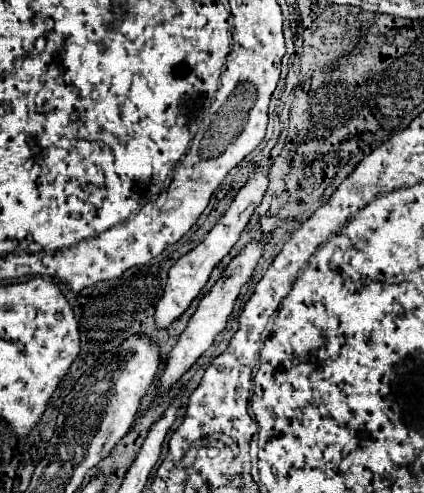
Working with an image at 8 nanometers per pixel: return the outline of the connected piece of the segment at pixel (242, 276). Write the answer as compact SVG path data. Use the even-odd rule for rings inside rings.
M260 236L260 238L252 238L234 258L232 262L226 266L224 274L220 276L220 280L216 280L216 284L210 288L210 292L200 300L198 304L198 310L192 314L190 322L188 322L188 328L182 332L182 336L178 338L178 344L174 346L174 350L170 352L168 356L168 362L166 362L166 368L164 372L160 374L160 386L158 386L158 394L164 394L168 392L168 388L212 346L214 338L224 330L226 326L226 320L234 308L234 302L240 294L240 288L252 278L254 274L254 268L258 264L258 260L264 256L264 244L266 240Z

